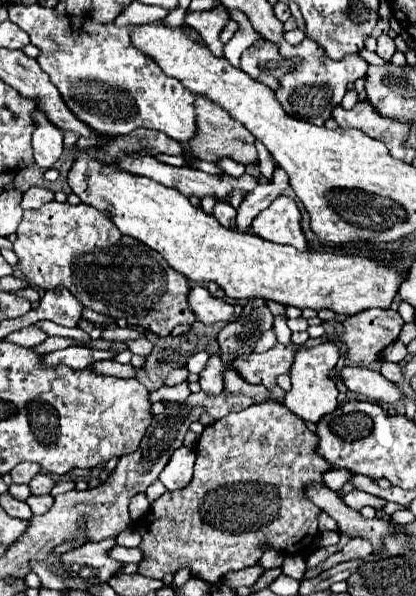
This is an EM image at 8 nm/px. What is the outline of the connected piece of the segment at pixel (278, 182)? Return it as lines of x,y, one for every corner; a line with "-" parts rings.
276,167
272,179
264,185
258,185
250,195
246,195
246,199
242,201
240,209
238,209
238,217
236,217
236,229
238,231
246,231
250,227
250,223
254,221
254,217
266,209
276,197
280,197
286,189
288,189
288,175
286,171
282,171
282,167

